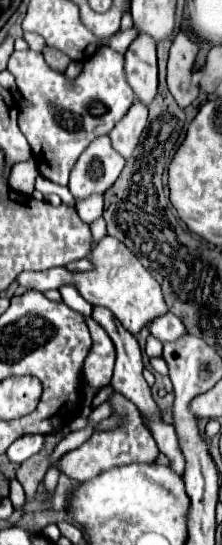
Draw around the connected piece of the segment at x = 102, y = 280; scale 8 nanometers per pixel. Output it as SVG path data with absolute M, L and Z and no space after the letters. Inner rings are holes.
M104 237L94 251L90 253L88 261L92 263L94 269L82 271L82 273L72 273L64 267L60 269L50 269L50 271L24 271L16 277L16 283L26 289L36 289L40 293L48 289L60 289L60 285L68 283L78 289L78 293L92 305L102 305L114 313L114 317L128 329L130 333L138 333L144 325L148 325L152 319L164 315L168 307L164 305L164 297L160 291L160 285L156 279L142 267L142 263L136 259L136 255L120 241L114 237Z

